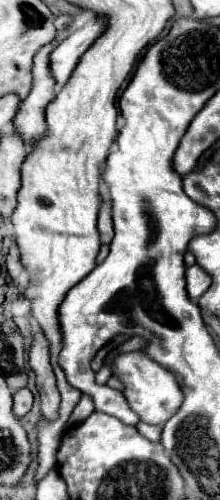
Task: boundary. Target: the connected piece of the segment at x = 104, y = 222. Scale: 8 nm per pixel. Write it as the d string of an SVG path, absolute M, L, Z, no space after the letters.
M102 186L102 208L98 214L98 232L100 232L100 242L102 244L110 244L114 238L114 230L112 230L112 206L110 206L110 198L108 198L108 190Z

